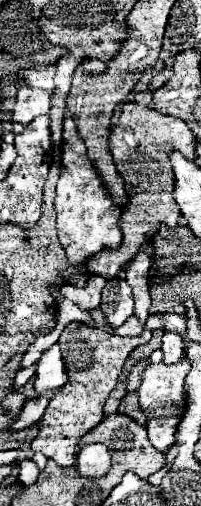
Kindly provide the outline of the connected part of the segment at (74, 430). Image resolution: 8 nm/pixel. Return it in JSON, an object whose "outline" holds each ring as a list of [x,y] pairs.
{"outline":[[[71,322],[61,334],[61,354],[69,380],[49,400],[42,417],[43,428],[31,442],[31,448],[45,454],[47,458],[53,458],[59,466],[73,466],[79,452],[79,438],[103,420],[103,404],[117,384],[117,376],[125,358],[135,346],[149,340],[151,330],[143,330],[143,334],[135,338],[121,338],[79,322]]]}

